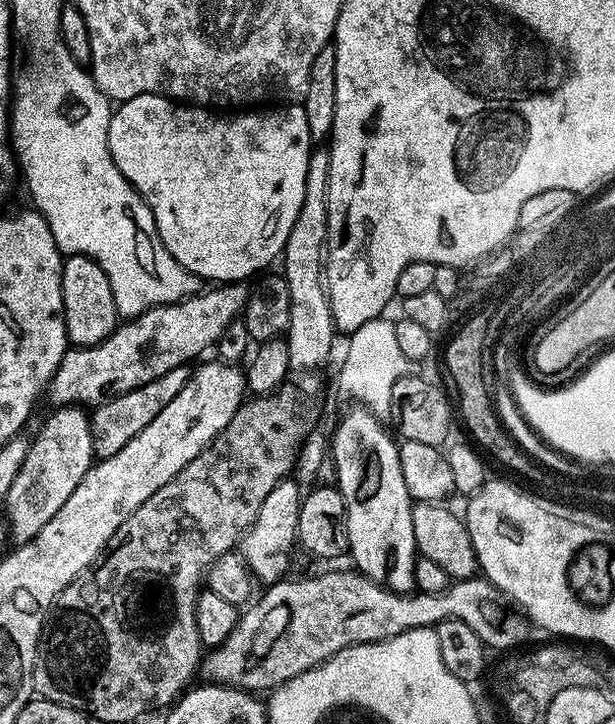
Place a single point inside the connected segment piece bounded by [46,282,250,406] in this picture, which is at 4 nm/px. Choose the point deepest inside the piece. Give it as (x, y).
(141, 348)

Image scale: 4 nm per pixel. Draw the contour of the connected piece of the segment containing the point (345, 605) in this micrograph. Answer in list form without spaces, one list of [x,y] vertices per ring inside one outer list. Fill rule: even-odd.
[[[355,570],[324,572],[321,576],[308,576],[305,580],[292,579],[285,578],[277,584],[267,585],[259,593],[255,603],[241,615],[240,621],[236,624],[235,630],[228,635],[226,642],[211,649],[203,657],[198,669],[201,681],[224,684],[227,688],[243,688],[245,692],[253,694],[264,694],[276,689],[280,684],[290,682],[290,678],[298,678],[303,672],[313,671],[321,664],[328,663],[330,657],[346,650],[352,644],[377,644],[379,640],[389,640],[406,630],[430,628],[446,619],[466,622],[466,626],[470,626],[470,630],[474,630],[485,645],[492,647],[493,644],[496,648],[504,648],[508,644],[504,616],[496,605],[502,600],[500,591],[483,578],[457,580],[438,594],[426,594],[421,591],[415,594],[392,592]]]

